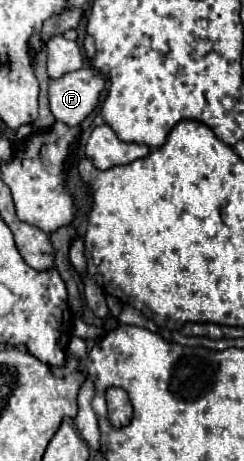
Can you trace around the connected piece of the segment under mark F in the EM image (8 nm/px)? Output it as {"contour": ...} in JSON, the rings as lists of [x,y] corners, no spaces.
{"contour":[[[89,66],[51,80],[49,104],[53,116],[67,126],[79,126],[97,108],[103,88],[105,78]]]}

